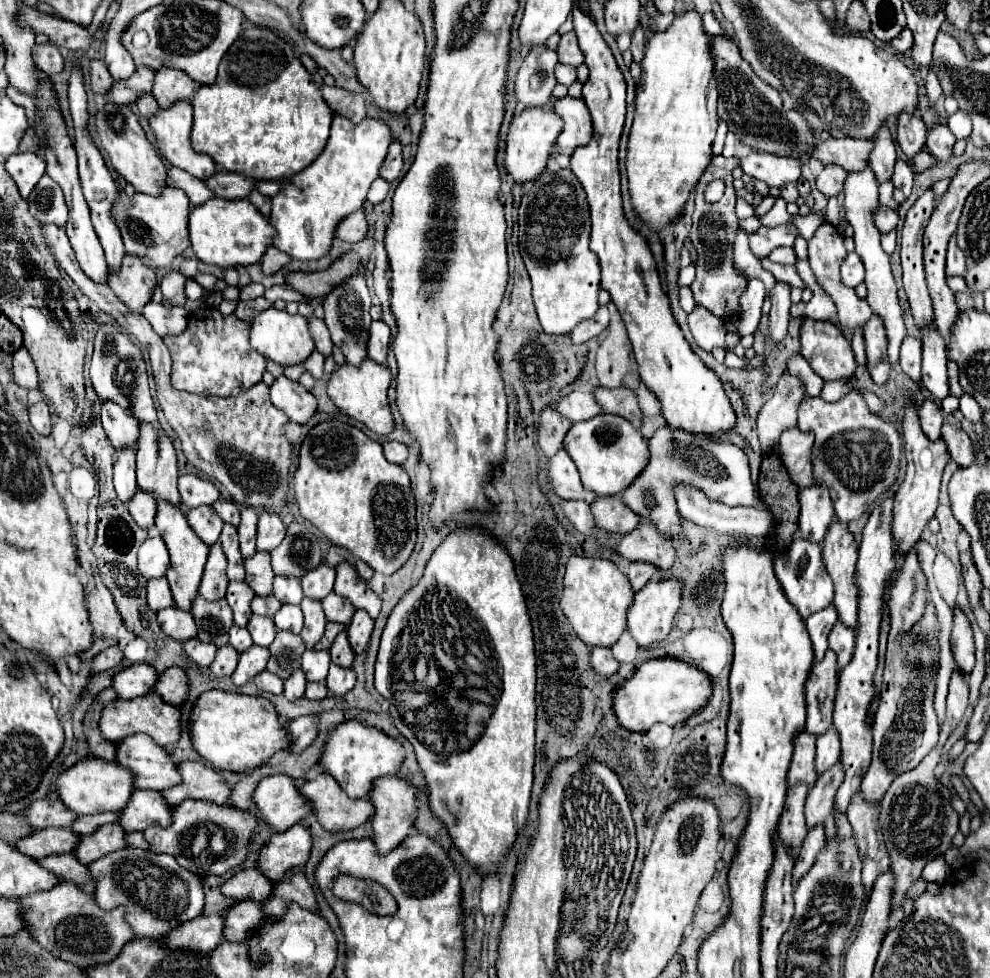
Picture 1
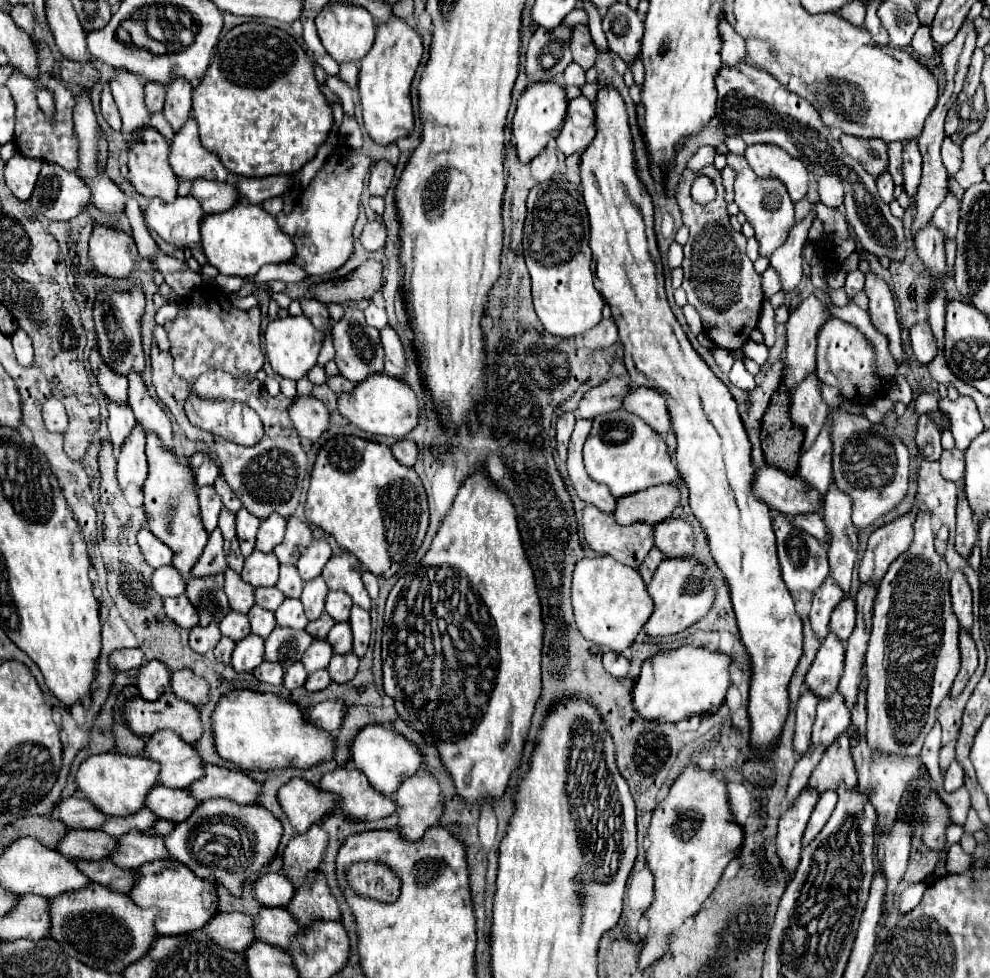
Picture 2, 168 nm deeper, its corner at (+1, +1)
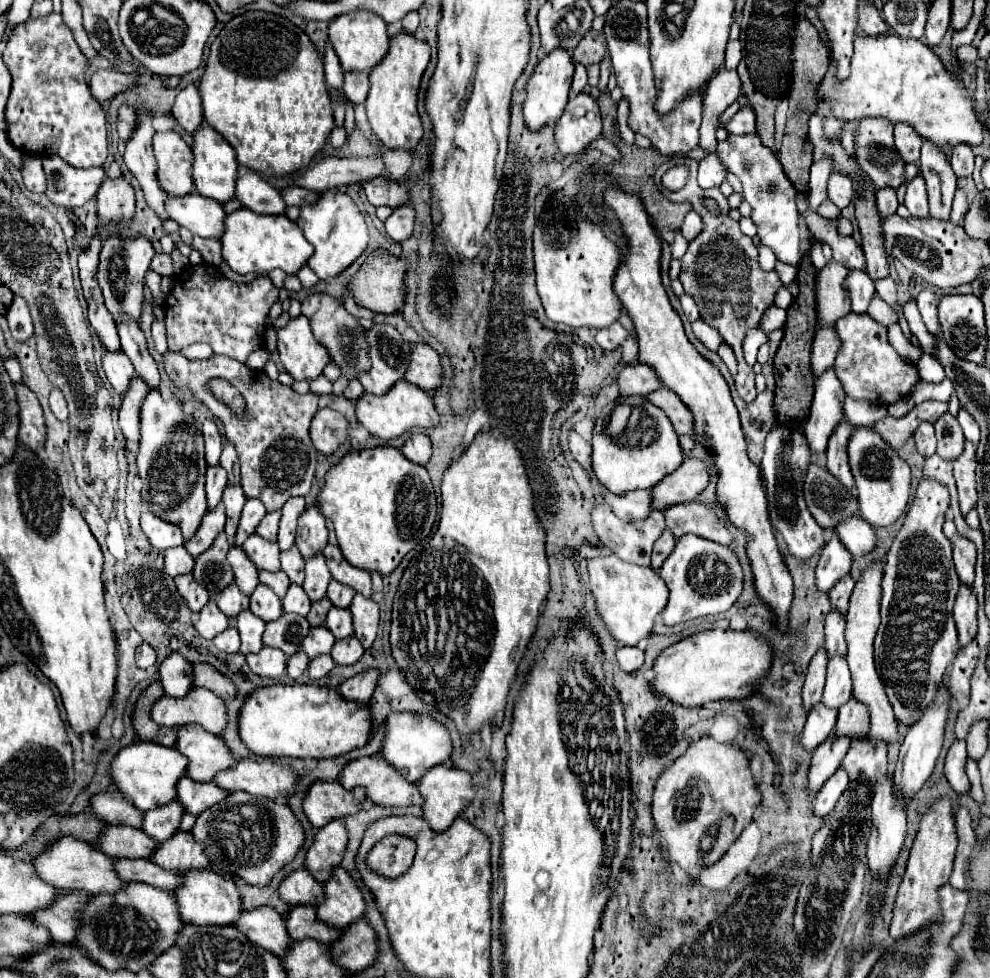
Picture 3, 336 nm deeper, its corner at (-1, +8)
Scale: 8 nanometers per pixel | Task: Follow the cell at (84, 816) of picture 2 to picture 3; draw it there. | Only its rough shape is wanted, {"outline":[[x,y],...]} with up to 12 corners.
{"outline":[[119,792],[93,796],[93,812],[113,826],[143,826],[143,812]]}

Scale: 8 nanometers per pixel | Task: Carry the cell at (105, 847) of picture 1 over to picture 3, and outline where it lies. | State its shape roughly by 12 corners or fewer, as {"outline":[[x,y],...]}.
{"outline":[[191,832],[163,842],[151,862],[181,874],[211,868]]}

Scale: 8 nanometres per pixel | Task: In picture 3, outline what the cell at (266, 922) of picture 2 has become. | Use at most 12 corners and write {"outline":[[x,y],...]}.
{"outline":[[295,906],[285,916],[299,942],[335,942],[341,930],[319,922],[317,906]]}

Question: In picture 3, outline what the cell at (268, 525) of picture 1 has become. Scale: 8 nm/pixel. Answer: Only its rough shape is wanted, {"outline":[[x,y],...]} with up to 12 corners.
{"outline":[[279,512],[263,516],[257,534],[275,542],[279,528]]}

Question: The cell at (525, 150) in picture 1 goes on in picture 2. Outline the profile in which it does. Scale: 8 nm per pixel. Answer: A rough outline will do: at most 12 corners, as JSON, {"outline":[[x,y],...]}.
{"outline":[[543,81],[517,103],[511,141],[529,163],[559,135],[563,85]]}

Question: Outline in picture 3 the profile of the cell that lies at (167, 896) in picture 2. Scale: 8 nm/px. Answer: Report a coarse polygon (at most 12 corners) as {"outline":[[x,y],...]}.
{"outline":[[189,870],[173,892],[197,926],[233,926],[243,912],[231,878]]}

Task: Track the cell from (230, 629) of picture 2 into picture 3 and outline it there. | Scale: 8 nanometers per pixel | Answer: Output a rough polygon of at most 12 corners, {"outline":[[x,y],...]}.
{"outline":[[235,582],[221,590],[217,606],[229,618],[249,608],[249,596]]}

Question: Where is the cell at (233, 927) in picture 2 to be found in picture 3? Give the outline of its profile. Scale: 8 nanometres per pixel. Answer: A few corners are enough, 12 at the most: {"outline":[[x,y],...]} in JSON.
{"outline":[[261,906],[235,926],[277,956],[293,946],[283,916]]}

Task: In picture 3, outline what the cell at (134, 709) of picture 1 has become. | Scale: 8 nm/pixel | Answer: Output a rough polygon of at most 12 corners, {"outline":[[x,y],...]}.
{"outline":[[205,688],[163,696],[151,716],[161,726],[199,724],[221,734],[225,702]]}

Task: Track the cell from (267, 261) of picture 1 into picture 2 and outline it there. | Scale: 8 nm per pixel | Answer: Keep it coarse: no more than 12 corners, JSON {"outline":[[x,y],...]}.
{"outline":[[293,261],[259,269],[257,283],[301,281],[305,271]]}

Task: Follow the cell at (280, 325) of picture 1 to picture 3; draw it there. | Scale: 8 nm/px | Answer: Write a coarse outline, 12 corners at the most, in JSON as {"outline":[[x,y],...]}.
{"outline":[[305,316],[277,330],[293,380],[315,380],[329,364]]}

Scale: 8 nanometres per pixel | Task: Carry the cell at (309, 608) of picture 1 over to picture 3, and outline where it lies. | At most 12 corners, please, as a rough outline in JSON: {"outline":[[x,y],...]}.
{"outline":[[323,554],[305,562],[303,590],[317,602],[325,596],[331,572]]}

